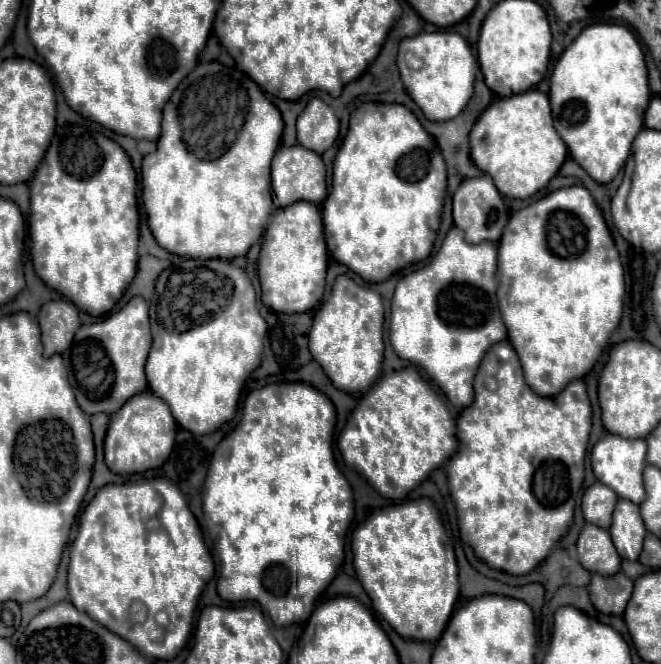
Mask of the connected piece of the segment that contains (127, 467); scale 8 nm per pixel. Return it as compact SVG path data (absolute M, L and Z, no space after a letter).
M144 391L110 417L110 427L104 441L106 465L112 473L144 473L148 469L158 469L170 457L175 437L176 421L166 403L158 399L158 395Z

